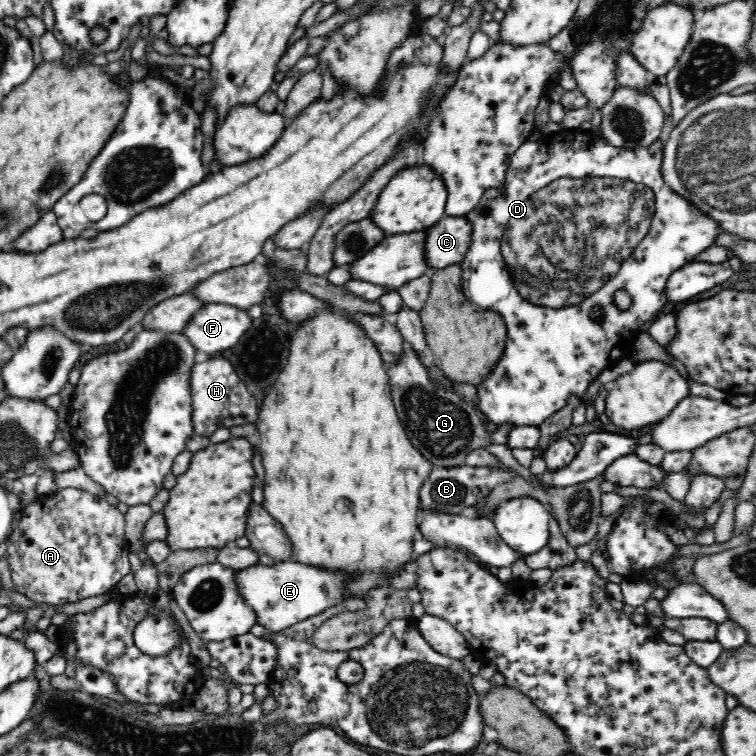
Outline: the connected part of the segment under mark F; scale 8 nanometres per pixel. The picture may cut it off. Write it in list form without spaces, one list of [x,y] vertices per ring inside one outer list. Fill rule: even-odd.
[[[208,303],[192,316],[183,332],[201,357],[209,357],[236,344],[252,321],[246,310]]]

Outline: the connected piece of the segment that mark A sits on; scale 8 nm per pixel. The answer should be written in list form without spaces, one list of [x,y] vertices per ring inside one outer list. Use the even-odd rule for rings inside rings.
[[[58,488],[52,496],[37,497],[21,510],[18,526],[7,540],[8,563],[15,590],[36,604],[70,604],[90,596],[105,594],[131,572],[128,540],[125,539],[125,516],[106,499],[79,488]]]

